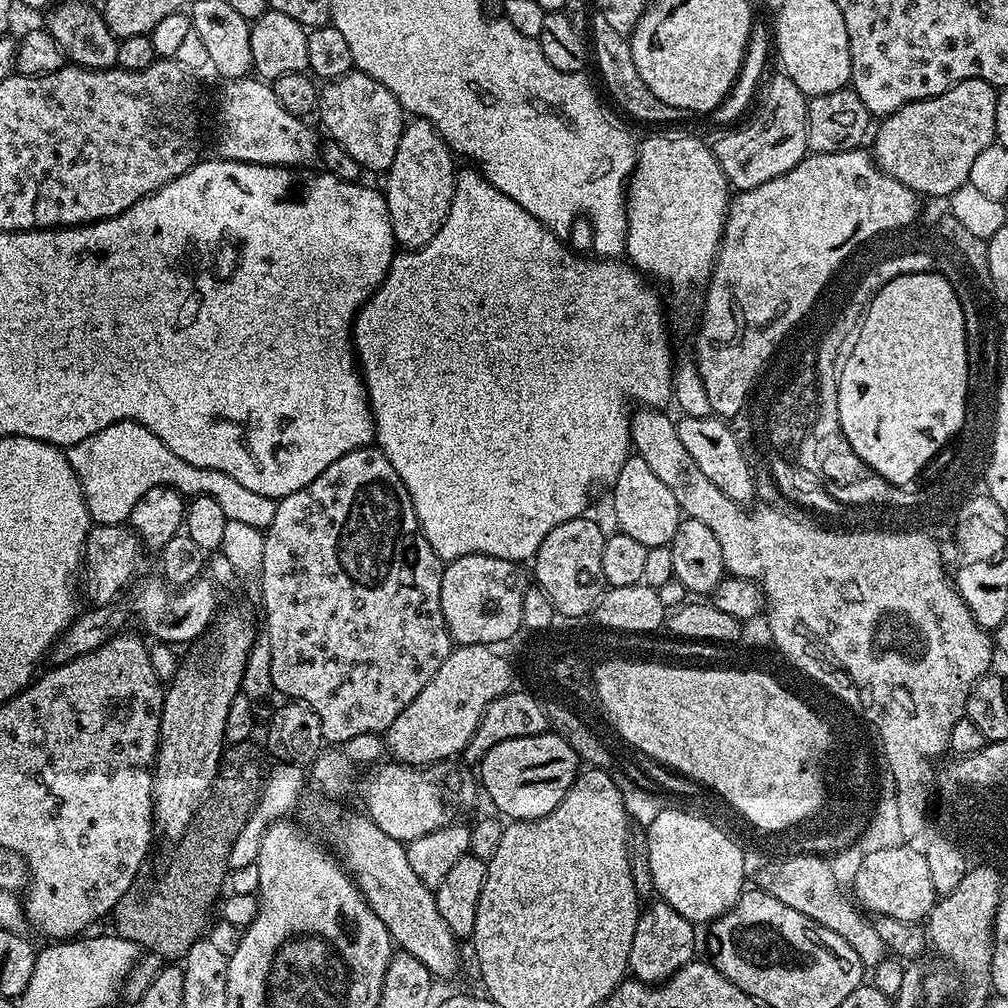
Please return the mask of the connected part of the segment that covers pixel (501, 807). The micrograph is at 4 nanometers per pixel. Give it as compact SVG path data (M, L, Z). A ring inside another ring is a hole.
M549 730L526 738L510 738L506 742L498 742L498 746L494 746L479 760L478 768L480 768L478 780L482 785L483 795L485 792L492 799L493 806L497 808L495 811L501 817L508 816L509 821L533 820L550 814L550 810L554 810L554 806L562 802L566 790L574 783L581 771L582 761L568 742L564 741L557 732Z

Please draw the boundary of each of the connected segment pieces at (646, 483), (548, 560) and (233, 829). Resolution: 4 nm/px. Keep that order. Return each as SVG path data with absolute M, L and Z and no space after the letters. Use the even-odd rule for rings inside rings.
M635 454L629 455L628 461L622 466L622 474L618 474L616 483L611 485L612 512L616 515L615 527L619 531L630 534L630 538L642 542L648 549L663 544L671 545L674 534L678 530L682 513L674 494L661 482Z
M587 515L575 516L570 522L562 522L542 538L534 557L535 583L550 598L553 608L561 617L584 616L593 611L596 601L605 590L602 574L602 546L606 539L603 532Z
M255 742L242 744L228 744L224 754L220 758L220 769L216 772L214 782L190 826L182 834L180 840L175 841L172 857L160 876L160 881L145 894L144 900L132 900L125 898L119 900L114 909L116 916L115 935L128 939L137 944L145 953L159 956L165 961L172 962L175 958L182 958L205 935L208 928L208 919L211 918L211 908L221 899L220 891L224 888L224 879L230 876L228 859L230 858L231 846L235 839L242 833L243 827L251 817L251 812L260 798L260 791L264 787L266 767L264 768L265 753Z

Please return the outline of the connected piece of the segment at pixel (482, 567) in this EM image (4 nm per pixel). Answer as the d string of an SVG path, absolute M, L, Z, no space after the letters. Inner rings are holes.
M466 554L443 565L444 573L440 583L442 614L448 620L448 633L454 638L488 638L484 636L512 636L521 631L522 602L526 583L520 577L517 561L494 558L486 554Z

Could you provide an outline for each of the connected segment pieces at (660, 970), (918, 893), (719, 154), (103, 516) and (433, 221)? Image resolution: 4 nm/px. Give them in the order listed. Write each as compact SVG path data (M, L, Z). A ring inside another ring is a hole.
M655 902L643 909L634 930L634 942L630 946L628 971L644 984L658 985L671 978L682 966L689 964L697 955L696 932L697 925L690 923L678 910L669 904Z
M909 846L881 850L867 855L854 879L855 899L861 909L869 908L864 910L876 916L898 918L907 924L915 924L927 917L938 897L934 890L934 881L930 878L930 866L926 866L924 852L916 848L918 847Z
M769 75L767 91L764 93L763 99L756 100L755 106L747 117L748 124L741 123L728 130L733 130L733 132L718 137L714 142L711 141L710 147L714 158L718 162L718 166L722 166L722 174L736 192L745 192L754 186L762 186L762 182L770 182L770 178L778 178L782 174L794 170L794 166L798 166L798 162L809 155L808 101L809 97L805 96L802 90L798 90L798 86L794 86L794 82L788 76Z
M117 420L106 426L106 430L73 444L66 455L84 491L93 525L125 523L146 490L163 484L184 486L190 475L188 464L182 462L162 438L150 434L150 430L136 420Z
M412 118L405 123L402 138L398 142L398 154L394 154L394 162L389 166L382 183L384 201L390 210L392 233L401 249L415 250L428 244L430 238L438 234L442 222L446 222L458 171L458 164L452 159L452 149L437 134L429 120Z

